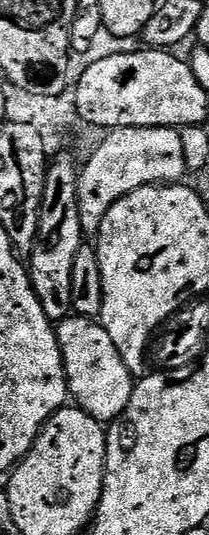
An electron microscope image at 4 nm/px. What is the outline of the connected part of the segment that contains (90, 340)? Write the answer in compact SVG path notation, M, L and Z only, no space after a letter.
M72 316L58 323L59 347L67 373L67 388L74 405L93 416L98 422L110 424L125 412L135 391L136 379L129 372L121 352L109 340L109 332L98 321Z

